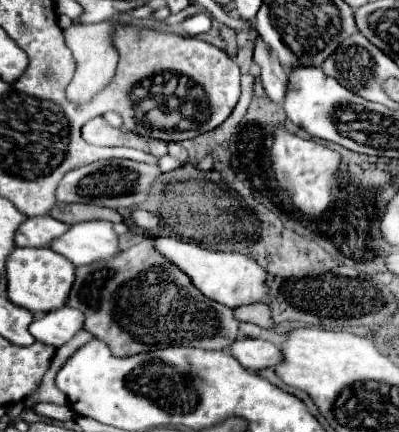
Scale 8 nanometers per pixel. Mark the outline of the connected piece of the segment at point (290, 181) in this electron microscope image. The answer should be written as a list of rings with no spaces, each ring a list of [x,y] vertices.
[[[275,131],[273,147],[271,147],[271,163],[277,181],[281,187],[293,195],[293,205],[309,217],[321,215],[335,199],[331,195],[333,185],[337,183],[335,171],[339,169],[341,155],[327,145],[312,139],[301,139],[289,131]]]

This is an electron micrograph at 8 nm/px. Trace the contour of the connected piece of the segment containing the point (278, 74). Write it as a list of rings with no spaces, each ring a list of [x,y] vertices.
[[[261,37],[255,39],[255,63],[261,67],[261,83],[265,87],[265,93],[271,101],[283,101],[285,97],[285,85],[287,85],[287,71],[281,67],[279,59],[271,53],[265,41]]]

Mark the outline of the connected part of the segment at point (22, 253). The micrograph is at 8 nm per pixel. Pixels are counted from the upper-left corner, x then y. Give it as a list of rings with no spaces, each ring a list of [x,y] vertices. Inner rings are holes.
[[[17,247],[7,261],[7,297],[19,305],[29,309],[33,315],[37,313],[49,313],[51,309],[61,309],[67,305],[67,297],[71,291],[71,285],[75,281],[75,265],[67,261],[63,255],[55,253],[49,247],[43,249],[29,249],[29,247]]]

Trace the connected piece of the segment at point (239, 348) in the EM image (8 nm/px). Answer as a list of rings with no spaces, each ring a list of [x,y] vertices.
[[[241,337],[231,345],[231,355],[245,367],[251,371],[261,371],[261,369],[269,369],[275,367],[279,363],[283,363],[283,355],[281,349],[265,339],[249,339],[249,337]]]

